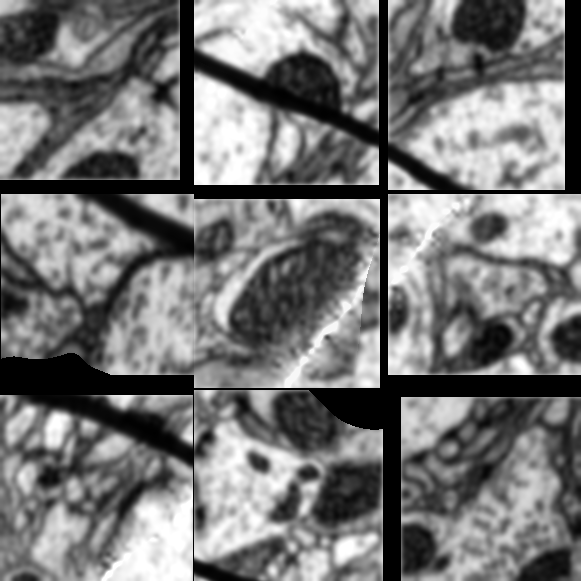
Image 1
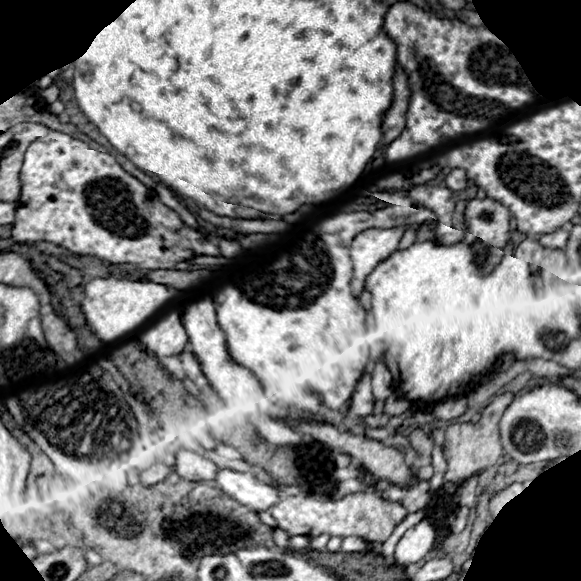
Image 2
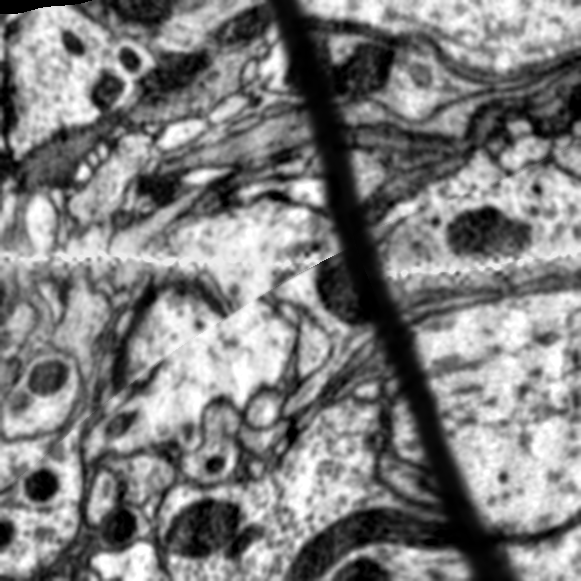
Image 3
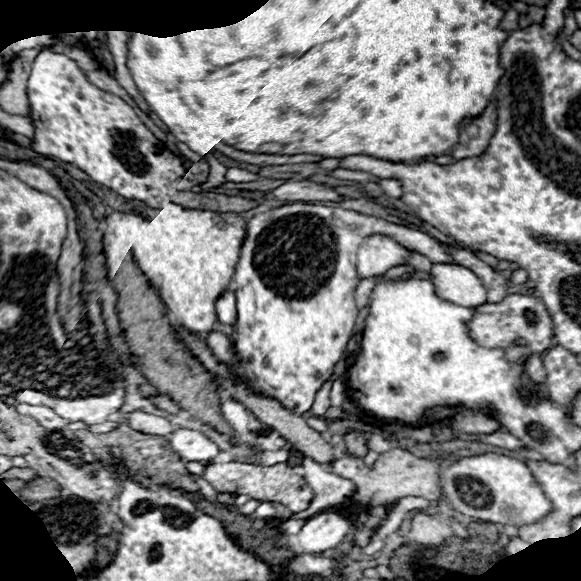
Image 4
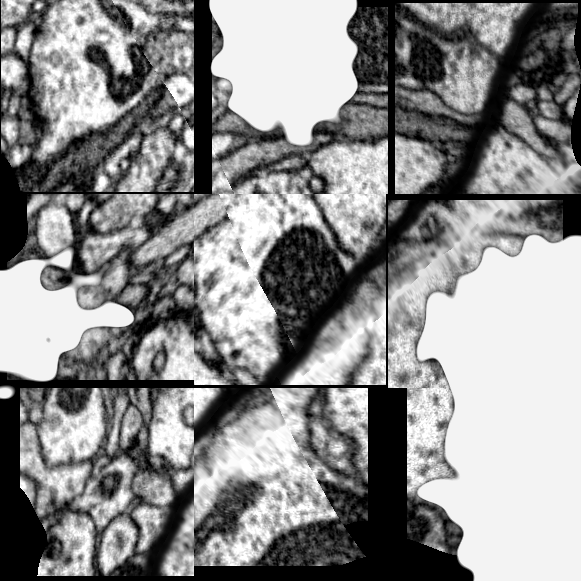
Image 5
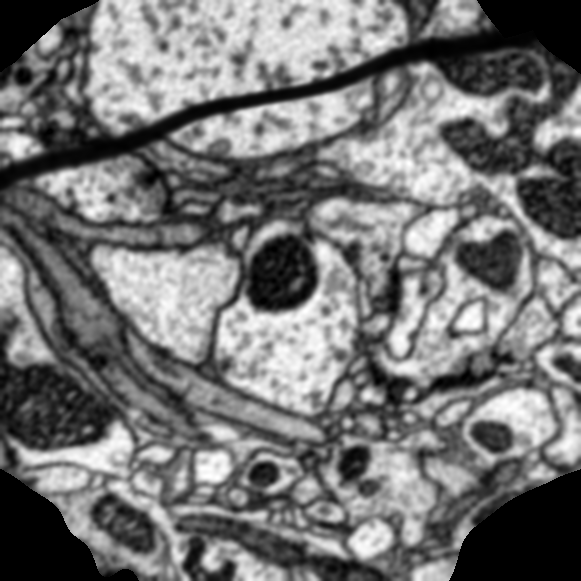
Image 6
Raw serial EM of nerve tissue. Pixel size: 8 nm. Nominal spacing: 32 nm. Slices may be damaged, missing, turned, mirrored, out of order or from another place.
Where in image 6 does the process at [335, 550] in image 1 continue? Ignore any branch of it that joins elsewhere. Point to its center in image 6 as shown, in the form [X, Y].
[215, 466]

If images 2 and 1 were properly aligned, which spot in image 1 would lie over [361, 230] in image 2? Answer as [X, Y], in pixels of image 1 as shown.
[303, 148]

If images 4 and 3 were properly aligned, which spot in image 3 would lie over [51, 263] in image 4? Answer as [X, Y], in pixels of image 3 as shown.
[370, 90]

